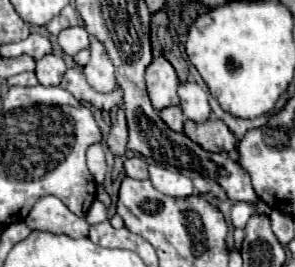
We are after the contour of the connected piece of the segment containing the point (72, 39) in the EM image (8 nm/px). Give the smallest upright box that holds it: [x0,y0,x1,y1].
[57,25,89,55]

